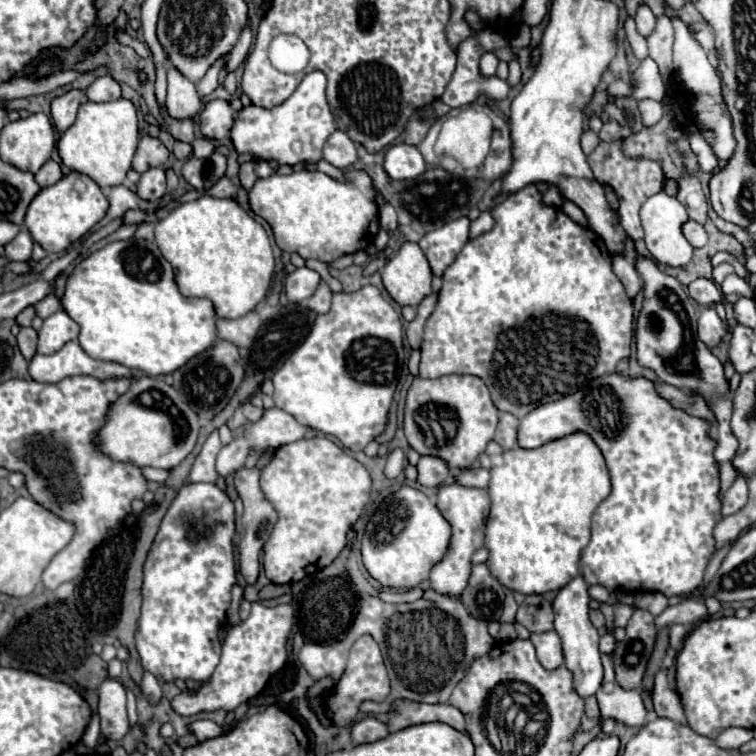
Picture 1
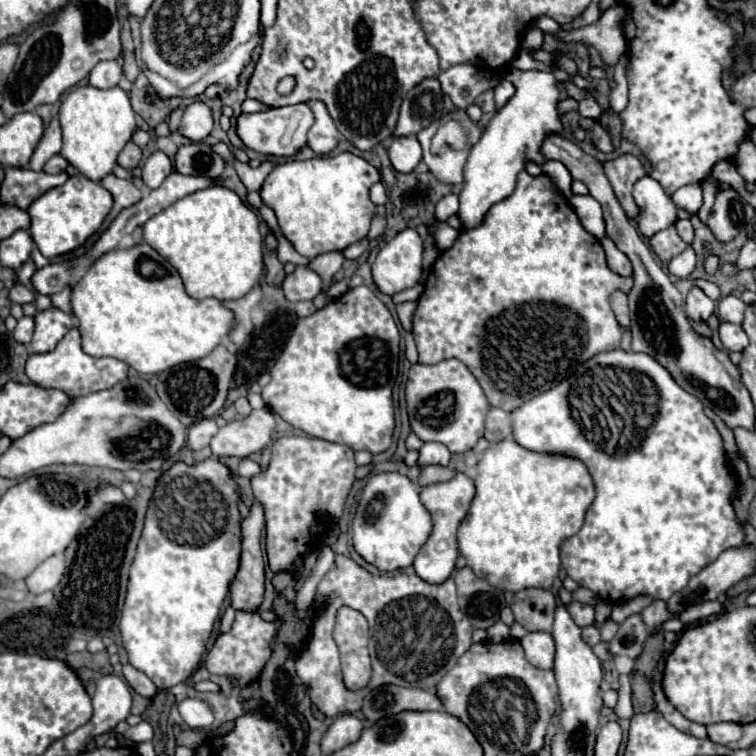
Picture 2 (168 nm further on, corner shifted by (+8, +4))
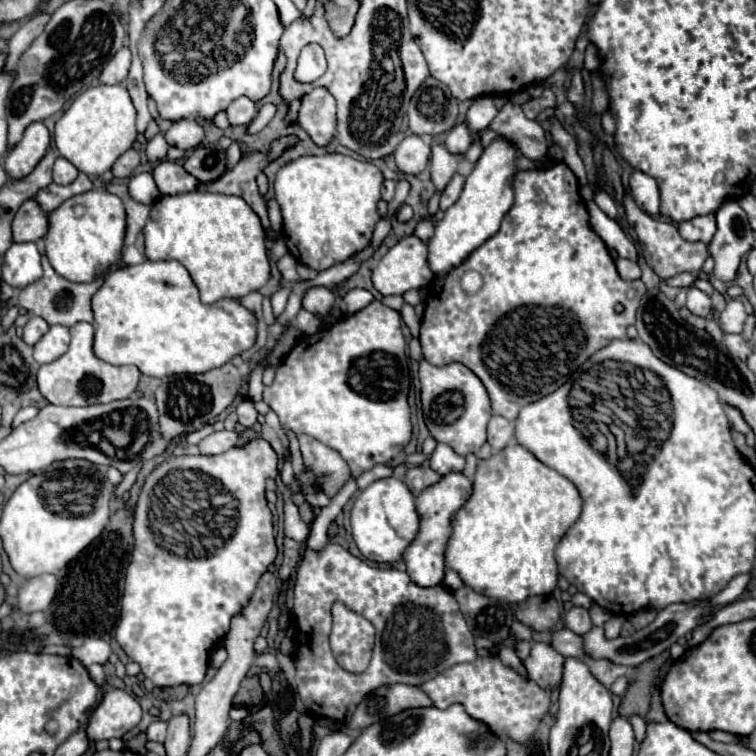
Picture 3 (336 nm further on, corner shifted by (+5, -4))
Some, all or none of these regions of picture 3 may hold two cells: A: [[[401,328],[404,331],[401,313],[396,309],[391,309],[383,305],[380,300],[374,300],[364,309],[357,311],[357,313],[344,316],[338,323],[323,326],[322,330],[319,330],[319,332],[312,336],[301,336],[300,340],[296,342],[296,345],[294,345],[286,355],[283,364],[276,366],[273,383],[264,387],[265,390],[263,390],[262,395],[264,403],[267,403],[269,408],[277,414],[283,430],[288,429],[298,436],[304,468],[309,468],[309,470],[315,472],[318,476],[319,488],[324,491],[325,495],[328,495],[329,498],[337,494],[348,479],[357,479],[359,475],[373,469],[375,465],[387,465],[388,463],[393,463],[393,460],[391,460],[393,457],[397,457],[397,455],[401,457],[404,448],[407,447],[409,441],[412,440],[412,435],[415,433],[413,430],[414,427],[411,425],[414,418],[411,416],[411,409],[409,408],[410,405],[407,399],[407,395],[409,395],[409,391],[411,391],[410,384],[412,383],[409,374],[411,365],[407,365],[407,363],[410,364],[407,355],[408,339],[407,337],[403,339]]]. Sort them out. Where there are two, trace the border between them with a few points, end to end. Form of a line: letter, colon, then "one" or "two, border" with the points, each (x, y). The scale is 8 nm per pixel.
A: two, border (298, 436), (304, 433), (308, 434), (332, 448), (348, 467), (350, 477)

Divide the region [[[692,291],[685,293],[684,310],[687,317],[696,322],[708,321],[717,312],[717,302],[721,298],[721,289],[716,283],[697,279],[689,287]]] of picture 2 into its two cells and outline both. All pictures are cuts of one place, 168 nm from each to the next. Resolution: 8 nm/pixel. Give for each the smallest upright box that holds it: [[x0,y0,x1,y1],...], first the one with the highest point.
[[691,279,721,302],[684,285,717,322]]

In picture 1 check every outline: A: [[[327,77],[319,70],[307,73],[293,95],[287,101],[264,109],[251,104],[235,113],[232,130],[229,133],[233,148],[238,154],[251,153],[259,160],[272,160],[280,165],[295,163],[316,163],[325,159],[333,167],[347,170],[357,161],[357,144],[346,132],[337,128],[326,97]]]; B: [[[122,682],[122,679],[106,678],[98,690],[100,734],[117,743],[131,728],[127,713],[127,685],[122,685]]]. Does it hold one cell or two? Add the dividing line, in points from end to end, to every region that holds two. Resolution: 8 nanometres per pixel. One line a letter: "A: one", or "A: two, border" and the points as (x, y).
A: two, border (336, 127), (323, 145), (323, 157)
B: one

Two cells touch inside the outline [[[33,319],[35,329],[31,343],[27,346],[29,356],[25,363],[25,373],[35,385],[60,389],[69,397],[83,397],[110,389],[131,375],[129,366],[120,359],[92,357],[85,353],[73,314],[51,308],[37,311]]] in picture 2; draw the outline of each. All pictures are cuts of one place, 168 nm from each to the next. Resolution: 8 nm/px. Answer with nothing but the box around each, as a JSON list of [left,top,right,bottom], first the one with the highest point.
[[27,308,75,354],[25,324,131,397]]

